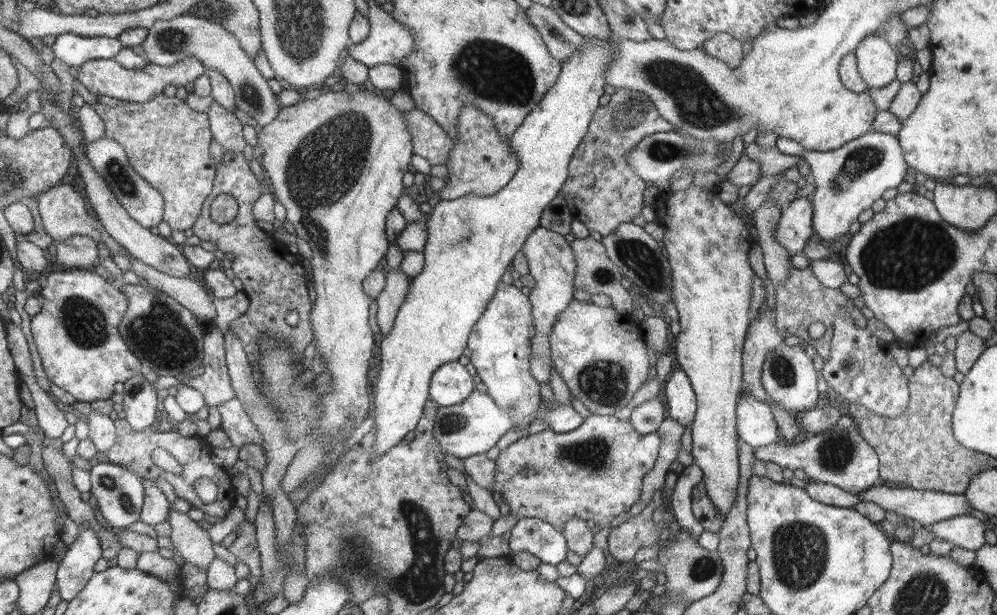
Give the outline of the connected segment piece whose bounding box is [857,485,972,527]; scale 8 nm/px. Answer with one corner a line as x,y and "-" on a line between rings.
876,486
866,492
858,492
858,499
863,502
872,502
884,511
892,511
897,515
906,516
912,524
921,527
930,526
938,522
954,518
956,516
969,515
972,506
963,495
942,493
934,490
914,490
912,488
890,488
888,486

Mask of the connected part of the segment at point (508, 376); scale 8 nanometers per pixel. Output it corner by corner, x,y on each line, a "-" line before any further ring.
499,284
467,342
467,353
477,370
479,383
485,385
485,390
501,407
511,410
511,417
515,420
513,430
529,427
541,402
540,383
530,373
536,332
533,304
530,301
515,286

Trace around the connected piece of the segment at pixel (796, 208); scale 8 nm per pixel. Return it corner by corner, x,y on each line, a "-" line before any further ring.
808,196
796,198
784,206
775,237
791,256
800,253
807,245
809,236
814,232
813,219
814,205
810,202

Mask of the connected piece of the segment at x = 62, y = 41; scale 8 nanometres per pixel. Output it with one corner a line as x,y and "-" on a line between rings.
76,34
57,36
53,46
57,58
72,66
73,71
82,68
88,60
115,59
125,48
121,39

